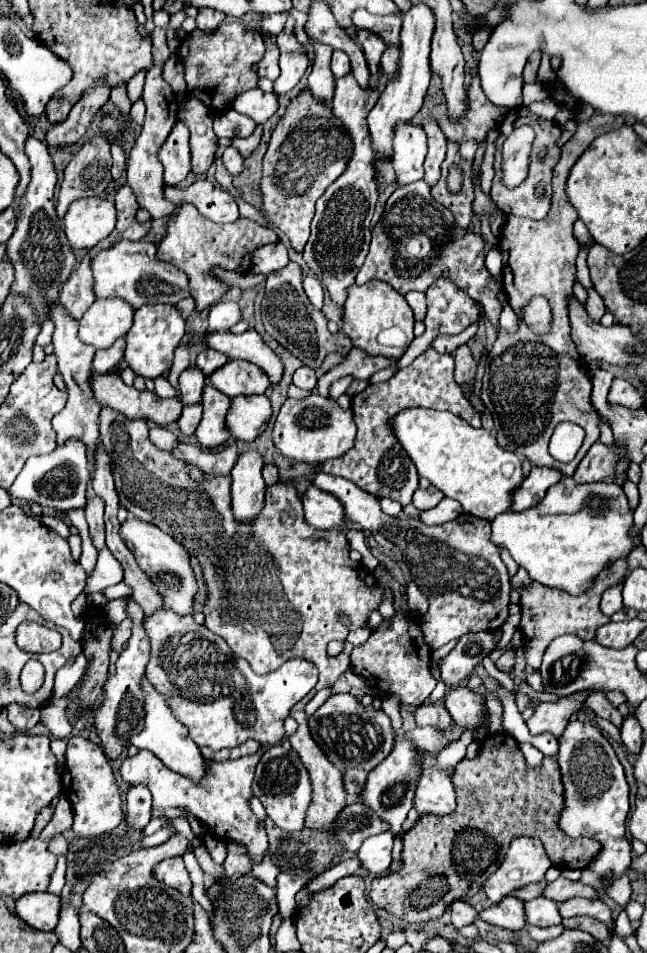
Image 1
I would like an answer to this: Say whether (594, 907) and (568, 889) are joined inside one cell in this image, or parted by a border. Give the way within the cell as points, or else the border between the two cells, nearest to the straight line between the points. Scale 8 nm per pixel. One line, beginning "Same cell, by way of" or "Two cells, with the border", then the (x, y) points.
Two cells, with the border (558, 905), (561, 904), (561, 902), (564, 902), (565, 900), (570, 900), (571, 898), (598, 898), (600, 896)

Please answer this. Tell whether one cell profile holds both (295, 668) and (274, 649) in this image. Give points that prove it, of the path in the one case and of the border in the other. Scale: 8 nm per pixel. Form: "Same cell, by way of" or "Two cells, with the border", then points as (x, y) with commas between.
Two cells, with the border (235, 653), (237, 656), (247, 660), (257, 674), (262, 675), (278, 670), (291, 658), (306, 658), (313, 662), (318, 668), (317, 685), (293, 708)

